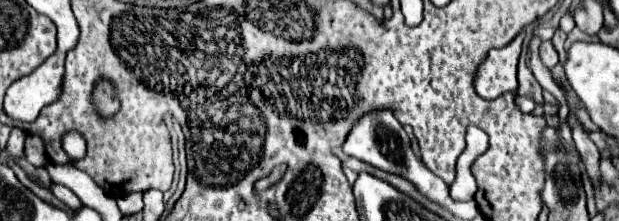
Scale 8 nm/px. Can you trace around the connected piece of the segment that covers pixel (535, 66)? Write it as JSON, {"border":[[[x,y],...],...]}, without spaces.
{"border":[[[533,36],[529,49],[531,51],[530,58],[530,69],[544,90],[548,90],[554,97],[558,100],[560,104],[560,109],[558,111],[558,116],[560,122],[564,121],[569,114],[569,104],[562,93],[559,86],[553,80],[551,71],[544,66],[539,57],[539,46],[541,40],[538,36]]]}

